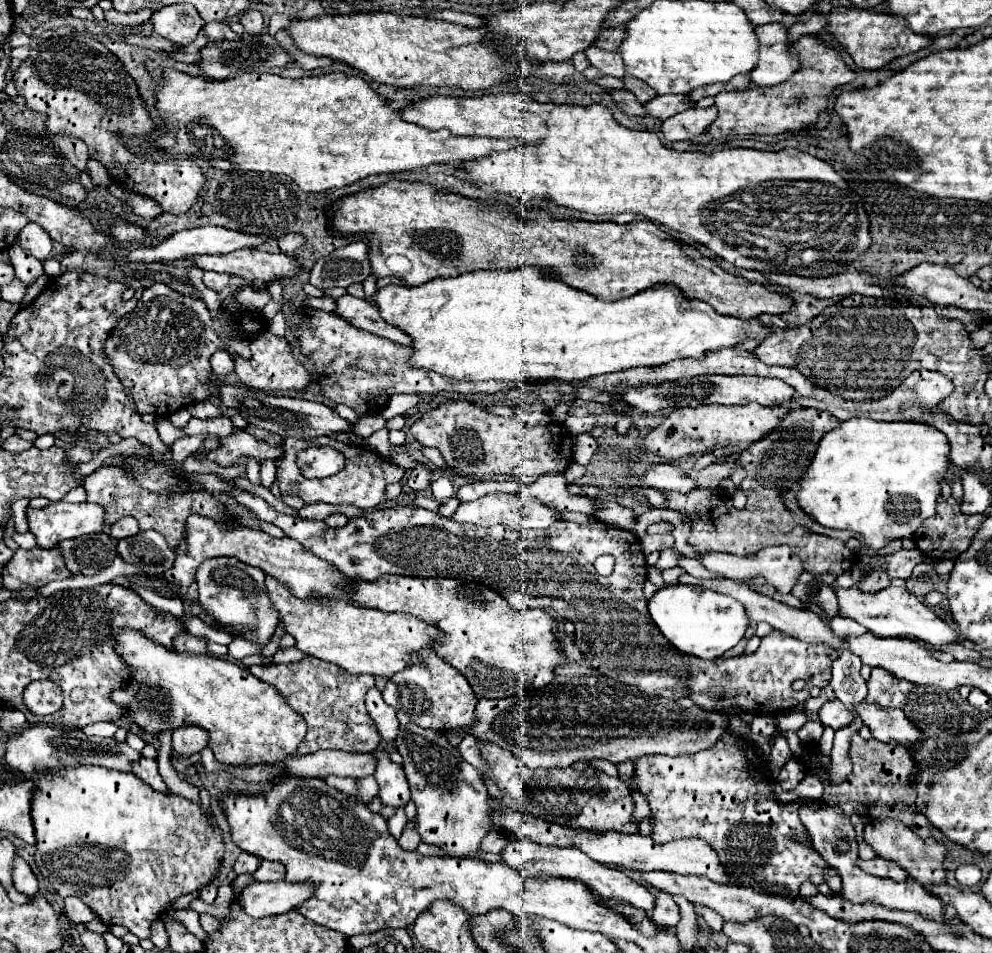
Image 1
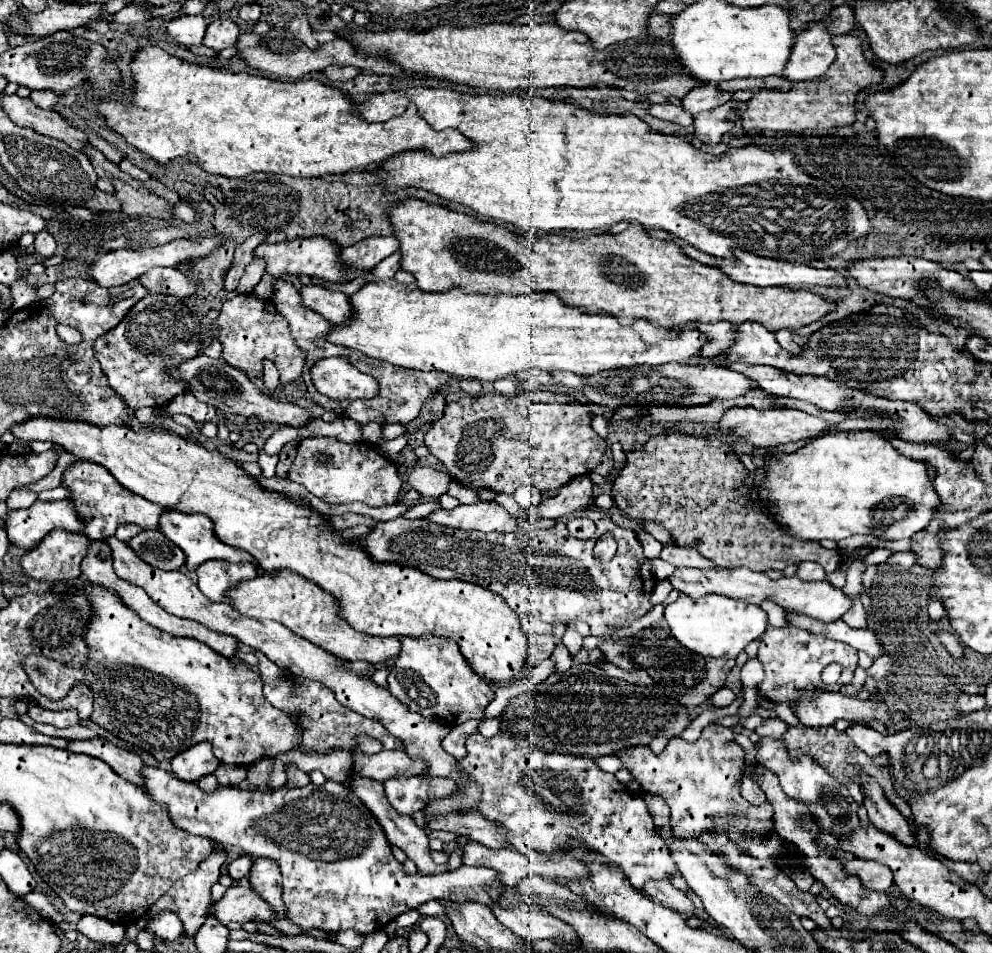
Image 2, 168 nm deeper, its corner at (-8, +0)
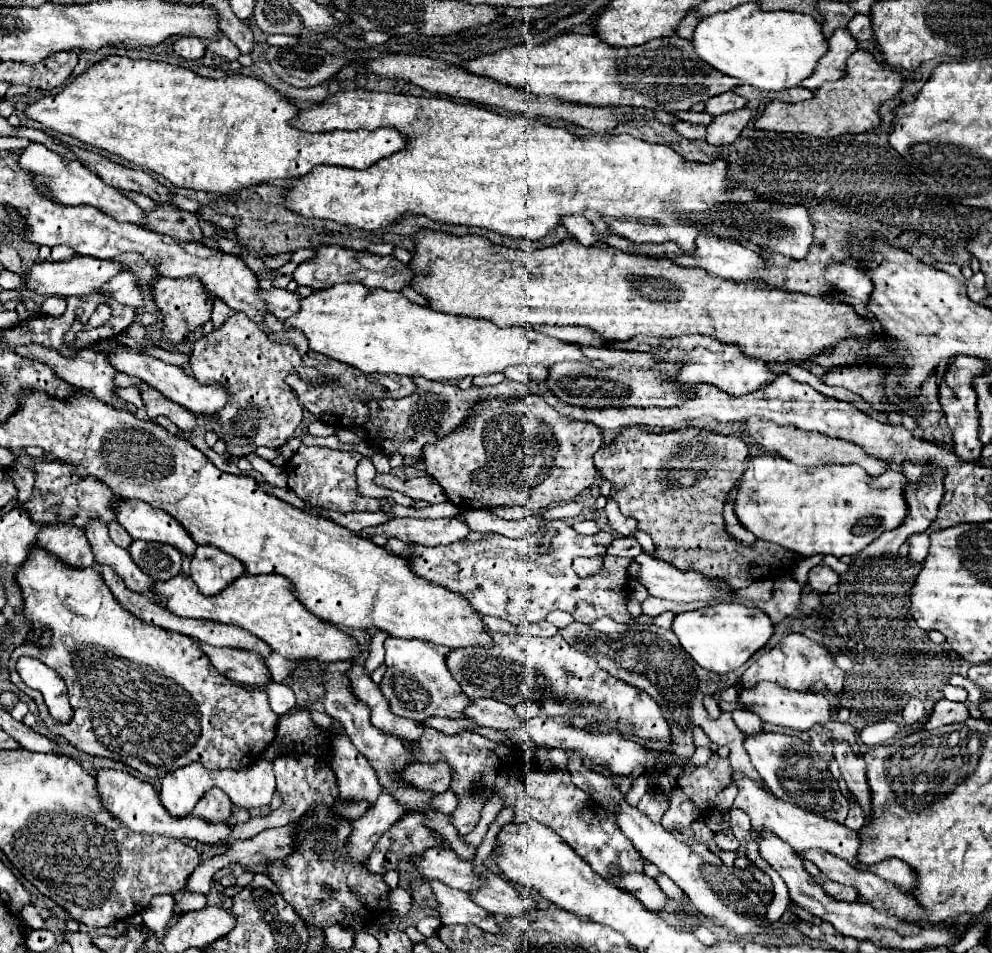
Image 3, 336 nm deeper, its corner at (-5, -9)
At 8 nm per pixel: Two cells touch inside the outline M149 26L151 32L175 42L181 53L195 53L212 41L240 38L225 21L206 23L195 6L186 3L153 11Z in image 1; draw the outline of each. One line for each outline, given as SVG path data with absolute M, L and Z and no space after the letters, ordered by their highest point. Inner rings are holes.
M182 3L153 11L149 26L151 32L177 45L189 45L205 23L195 6Z
M225 21L205 23L201 31L197 33L195 40L189 45L178 45L177 50L181 53L195 53L206 44L218 40L236 40L240 38L237 34L227 25Z

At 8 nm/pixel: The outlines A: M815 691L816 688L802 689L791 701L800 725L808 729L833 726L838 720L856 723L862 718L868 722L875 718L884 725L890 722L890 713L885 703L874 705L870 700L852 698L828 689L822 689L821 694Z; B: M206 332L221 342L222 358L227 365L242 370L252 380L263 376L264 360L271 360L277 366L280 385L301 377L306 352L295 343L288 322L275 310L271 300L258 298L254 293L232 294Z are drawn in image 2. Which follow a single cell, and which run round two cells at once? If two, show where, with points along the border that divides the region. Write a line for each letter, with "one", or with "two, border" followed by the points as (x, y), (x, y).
A: one
B: one

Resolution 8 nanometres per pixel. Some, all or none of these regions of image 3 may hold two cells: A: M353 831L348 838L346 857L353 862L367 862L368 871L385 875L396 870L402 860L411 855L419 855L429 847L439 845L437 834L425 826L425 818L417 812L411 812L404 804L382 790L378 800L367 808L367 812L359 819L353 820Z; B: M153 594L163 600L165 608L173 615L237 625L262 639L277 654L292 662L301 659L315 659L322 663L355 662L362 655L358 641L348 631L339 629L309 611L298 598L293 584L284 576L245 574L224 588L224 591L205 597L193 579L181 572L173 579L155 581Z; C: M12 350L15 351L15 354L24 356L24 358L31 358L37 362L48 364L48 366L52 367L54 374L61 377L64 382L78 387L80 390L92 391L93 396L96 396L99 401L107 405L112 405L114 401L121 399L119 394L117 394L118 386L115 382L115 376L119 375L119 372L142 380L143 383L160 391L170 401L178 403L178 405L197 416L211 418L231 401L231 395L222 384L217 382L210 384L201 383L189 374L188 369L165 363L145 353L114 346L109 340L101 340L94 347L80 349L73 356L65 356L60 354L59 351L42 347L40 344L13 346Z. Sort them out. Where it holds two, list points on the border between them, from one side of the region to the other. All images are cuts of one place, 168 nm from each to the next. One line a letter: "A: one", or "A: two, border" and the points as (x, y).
A: two, border (411, 812), (401, 816), (377, 839), (366, 860)
B: one
C: two, border (94, 347), (102, 348), (107, 353), (107, 359), (118, 372)

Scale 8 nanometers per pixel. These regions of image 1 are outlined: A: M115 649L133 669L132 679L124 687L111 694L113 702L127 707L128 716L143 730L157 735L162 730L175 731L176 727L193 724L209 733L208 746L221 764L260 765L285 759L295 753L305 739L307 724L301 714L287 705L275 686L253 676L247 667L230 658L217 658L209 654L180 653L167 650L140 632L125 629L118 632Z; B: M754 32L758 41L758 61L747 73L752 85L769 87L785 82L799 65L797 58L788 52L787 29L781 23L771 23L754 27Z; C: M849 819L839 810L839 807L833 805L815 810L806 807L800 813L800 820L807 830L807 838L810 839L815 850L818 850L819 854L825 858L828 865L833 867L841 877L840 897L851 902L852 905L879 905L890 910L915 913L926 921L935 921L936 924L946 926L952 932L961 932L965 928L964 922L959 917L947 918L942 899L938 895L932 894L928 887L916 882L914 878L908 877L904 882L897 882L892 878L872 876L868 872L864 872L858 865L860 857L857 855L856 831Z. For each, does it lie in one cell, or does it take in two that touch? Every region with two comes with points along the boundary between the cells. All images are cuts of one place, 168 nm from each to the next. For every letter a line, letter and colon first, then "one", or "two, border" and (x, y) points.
A: one
B: one
C: one

